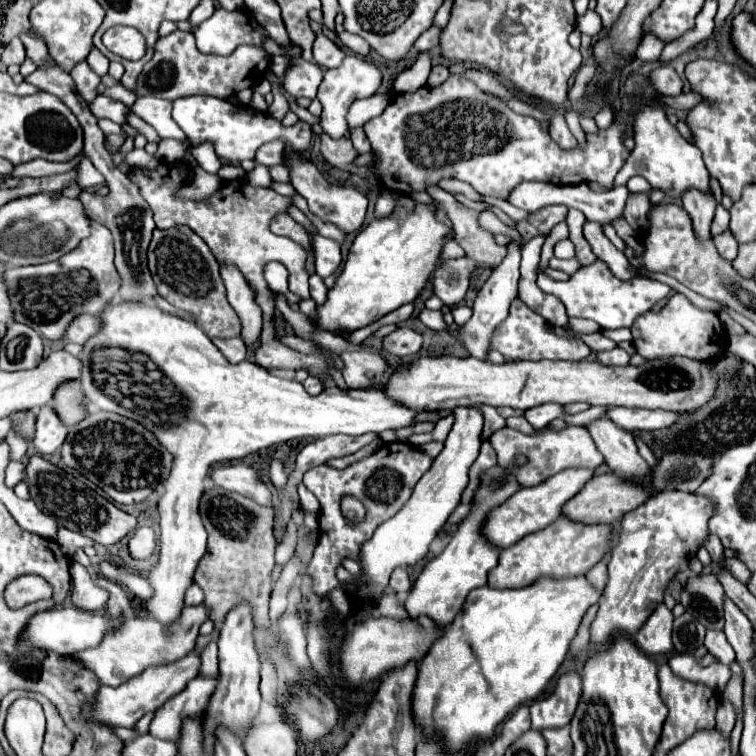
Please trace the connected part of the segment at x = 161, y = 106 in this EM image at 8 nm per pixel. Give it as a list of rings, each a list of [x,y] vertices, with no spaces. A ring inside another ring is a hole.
[[[145,95],[145,97],[139,97],[135,101],[135,105],[131,107],[131,111],[141,117],[145,123],[149,123],[157,133],[159,137],[171,137],[171,139],[185,139],[185,133],[181,131],[181,127],[173,121],[171,117],[171,101],[167,99],[157,99],[157,97],[151,97],[151,95]]]

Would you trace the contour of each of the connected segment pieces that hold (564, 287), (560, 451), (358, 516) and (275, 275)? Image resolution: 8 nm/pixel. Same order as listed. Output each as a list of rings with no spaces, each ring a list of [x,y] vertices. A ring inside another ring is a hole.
[[[599,259],[589,267],[581,267],[569,281],[553,281],[549,275],[541,273],[537,277],[537,285],[541,291],[559,297],[563,305],[567,307],[569,317],[591,319],[601,329],[631,327],[639,315],[641,305],[643,305],[643,311],[649,311],[655,303],[659,303],[671,291],[669,285],[642,276],[634,277],[630,281],[621,281]]]
[[[503,427],[503,429],[495,431],[489,441],[493,443],[493,447],[497,451],[501,467],[509,467],[513,463],[513,457],[519,453],[527,455],[527,459],[529,459],[527,465],[523,465],[517,471],[517,479],[523,487],[535,487],[567,467],[593,467],[593,469],[597,469],[603,463],[603,455],[597,451],[597,445],[593,443],[593,439],[585,427],[565,427],[561,431],[545,429],[535,435],[525,435],[521,431]]]
[[[349,495],[341,499],[341,511],[347,523],[361,523],[361,519],[365,519],[365,505],[359,499],[353,499]]]
[[[271,262],[264,267],[264,277],[273,292],[285,295],[288,303],[298,303],[301,298],[288,290],[288,271],[279,262]]]

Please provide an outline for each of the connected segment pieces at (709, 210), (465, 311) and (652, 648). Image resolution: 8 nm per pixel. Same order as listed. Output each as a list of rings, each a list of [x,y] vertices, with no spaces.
[[[689,191],[681,199],[681,203],[683,203],[683,209],[689,213],[689,217],[693,221],[693,229],[695,229],[697,239],[701,239],[701,241],[711,239],[709,227],[711,227],[715,207],[717,207],[713,195],[705,195],[701,191]]]
[[[455,305],[455,307],[451,309],[451,315],[453,315],[455,323],[461,327],[461,325],[465,325],[467,319],[471,317],[471,309],[469,309],[467,305]]]
[[[661,605],[653,611],[653,615],[645,621],[641,631],[635,635],[635,643],[649,657],[671,655],[673,653],[671,631],[673,631],[673,615],[665,605]]]

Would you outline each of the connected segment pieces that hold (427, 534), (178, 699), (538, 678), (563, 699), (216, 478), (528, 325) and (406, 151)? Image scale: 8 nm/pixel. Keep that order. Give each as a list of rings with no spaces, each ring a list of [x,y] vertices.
[[[457,407],[453,411],[455,423],[445,441],[445,449],[433,461],[433,467],[419,479],[411,499],[407,505],[389,521],[377,527],[375,535],[361,549],[361,565],[365,575],[361,577],[359,597],[375,599],[387,587],[387,581],[397,567],[413,567],[421,559],[427,557],[427,549],[431,539],[437,537],[439,529],[445,525],[447,517],[459,505],[461,493],[467,487],[469,467],[479,455],[481,447],[481,429],[483,429],[483,413],[479,407]]]
[[[195,677],[187,683],[187,687],[169,699],[157,713],[149,727],[149,733],[159,739],[177,741],[181,731],[181,721],[185,717],[193,717],[203,713],[209,705],[213,691],[217,689],[217,677]]]
[[[585,575],[565,579],[541,577],[521,589],[473,589],[463,611],[419,663],[419,677],[413,693],[413,717],[421,731],[429,735],[441,733],[449,753],[473,739],[493,737],[495,727],[509,713],[513,713],[519,705],[537,699],[545,691],[547,683],[567,657],[583,615],[591,605],[599,603],[599,599],[601,593],[587,581]]]
[[[575,671],[561,675],[549,697],[531,703],[531,729],[569,725],[579,699],[581,699],[581,677]]]
[[[237,463],[237,465],[223,465],[217,467],[209,473],[209,479],[213,481],[213,485],[229,489],[229,491],[237,491],[261,505],[271,505],[269,501],[269,489],[257,481],[255,477],[255,469],[245,465],[245,463]]]
[[[515,299],[511,305],[511,315],[505,323],[501,323],[493,345],[507,361],[539,361],[539,359],[569,359],[569,361],[583,361],[589,357],[591,349],[581,339],[559,337],[551,329],[547,329],[547,321],[531,311],[521,299]]]
[[[451,75],[439,87],[421,87],[411,95],[395,95],[383,115],[365,123],[365,133],[379,157],[375,169],[379,171],[379,181],[383,187],[401,195],[409,195],[413,191],[425,191],[427,185],[435,185],[443,177],[455,177],[469,183],[481,195],[491,195],[497,199],[507,199],[507,193],[523,181],[565,185],[597,181],[599,185],[609,187],[629,157],[629,151],[623,145],[625,131],[625,117],[617,113],[609,129],[585,133],[585,145],[577,145],[575,149],[561,149],[537,119],[515,113],[505,101],[483,93],[473,81],[461,75]]]

